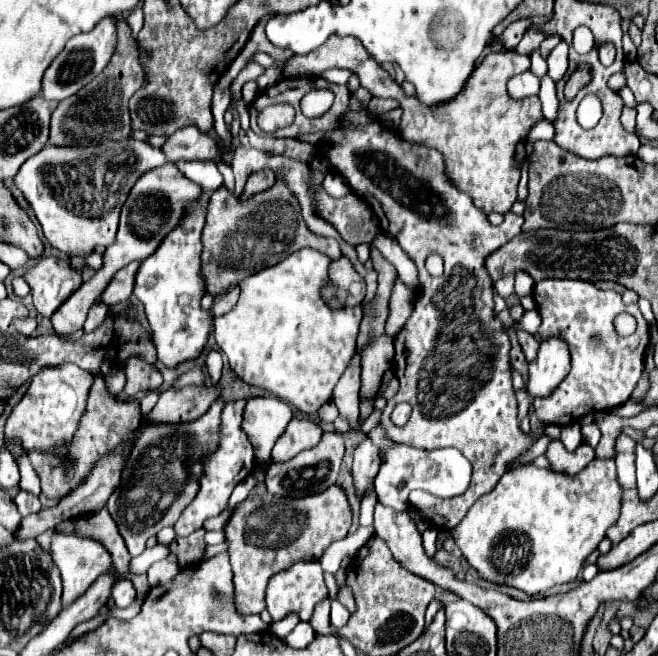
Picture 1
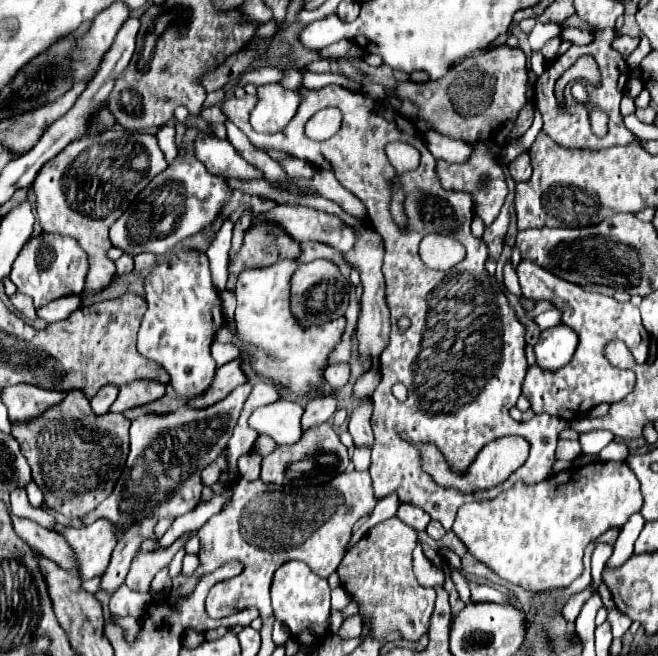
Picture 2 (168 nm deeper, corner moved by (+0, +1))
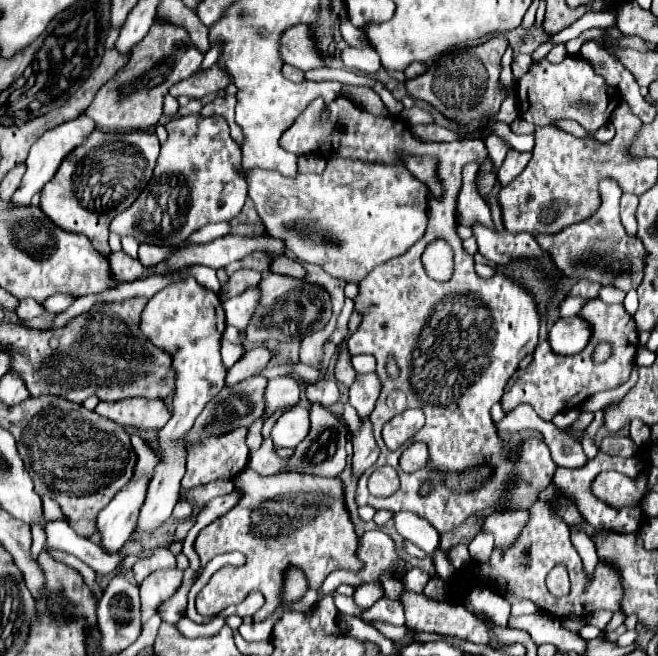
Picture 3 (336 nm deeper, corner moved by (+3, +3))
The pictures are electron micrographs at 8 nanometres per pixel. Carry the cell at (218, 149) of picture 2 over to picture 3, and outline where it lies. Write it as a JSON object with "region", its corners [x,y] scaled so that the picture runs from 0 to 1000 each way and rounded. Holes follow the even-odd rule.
{"region":[[[502,241],[489,265],[459,265],[453,274],[441,274],[416,259],[365,259],[377,274],[377,299],[386,305],[392,329],[404,351],[429,363],[435,378],[444,381],[453,396],[483,402],[508,424],[547,433],[571,405],[590,399],[599,390],[620,384],[620,378],[647,351],[647,280],[638,277],[617,253],[608,250],[556,250],[526,241]]]}

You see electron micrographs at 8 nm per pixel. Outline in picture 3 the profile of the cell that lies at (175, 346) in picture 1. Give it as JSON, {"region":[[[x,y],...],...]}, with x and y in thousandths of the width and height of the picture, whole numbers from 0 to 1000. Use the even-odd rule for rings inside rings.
{"region":[[[292,421],[255,433],[249,442],[237,445],[225,457],[216,476],[216,491],[213,491],[216,509],[237,530],[246,530],[261,546],[261,558],[267,564],[267,595],[261,613],[264,616],[261,637],[240,659],[246,704],[237,713],[237,723],[225,741],[222,762],[213,774],[204,805],[204,811],[210,814],[231,814],[237,805],[243,805],[261,787],[261,777],[271,765],[274,732],[280,726],[280,707],[283,707],[283,683],[277,668],[289,655],[289,646],[295,646],[307,622],[316,616],[316,610],[322,610],[340,591],[343,558],[334,549],[334,518],[340,500],[343,488],[334,451],[301,433],[298,424]]]}

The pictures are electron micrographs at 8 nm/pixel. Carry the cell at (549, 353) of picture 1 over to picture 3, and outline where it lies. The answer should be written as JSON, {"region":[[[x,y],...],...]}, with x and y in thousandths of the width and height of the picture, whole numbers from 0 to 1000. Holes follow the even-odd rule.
{"region":[[[878,482],[851,485],[833,506],[836,530],[851,543],[881,537],[891,527],[891,518],[897,518],[897,497],[888,488],[878,488]]]}

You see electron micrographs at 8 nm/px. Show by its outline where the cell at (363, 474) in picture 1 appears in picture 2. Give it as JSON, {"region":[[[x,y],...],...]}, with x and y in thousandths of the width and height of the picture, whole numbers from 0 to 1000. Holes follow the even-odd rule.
{"region":[[[561,607],[546,613],[530,634],[530,662],[536,665],[540,680],[567,680],[564,628],[567,628],[567,613]]]}

